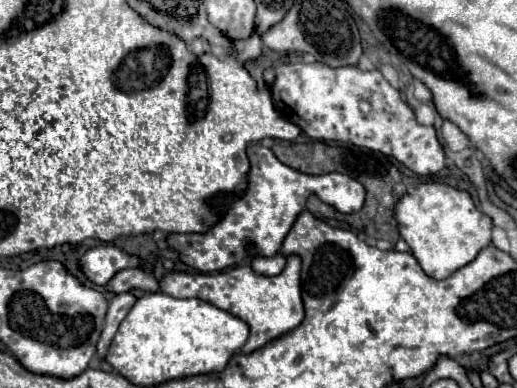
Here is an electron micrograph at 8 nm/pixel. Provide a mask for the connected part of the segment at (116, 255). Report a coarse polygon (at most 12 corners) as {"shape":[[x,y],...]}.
{"shape":[[99,245],[81,257],[79,269],[95,285],[117,271],[137,267],[115,245]]}

